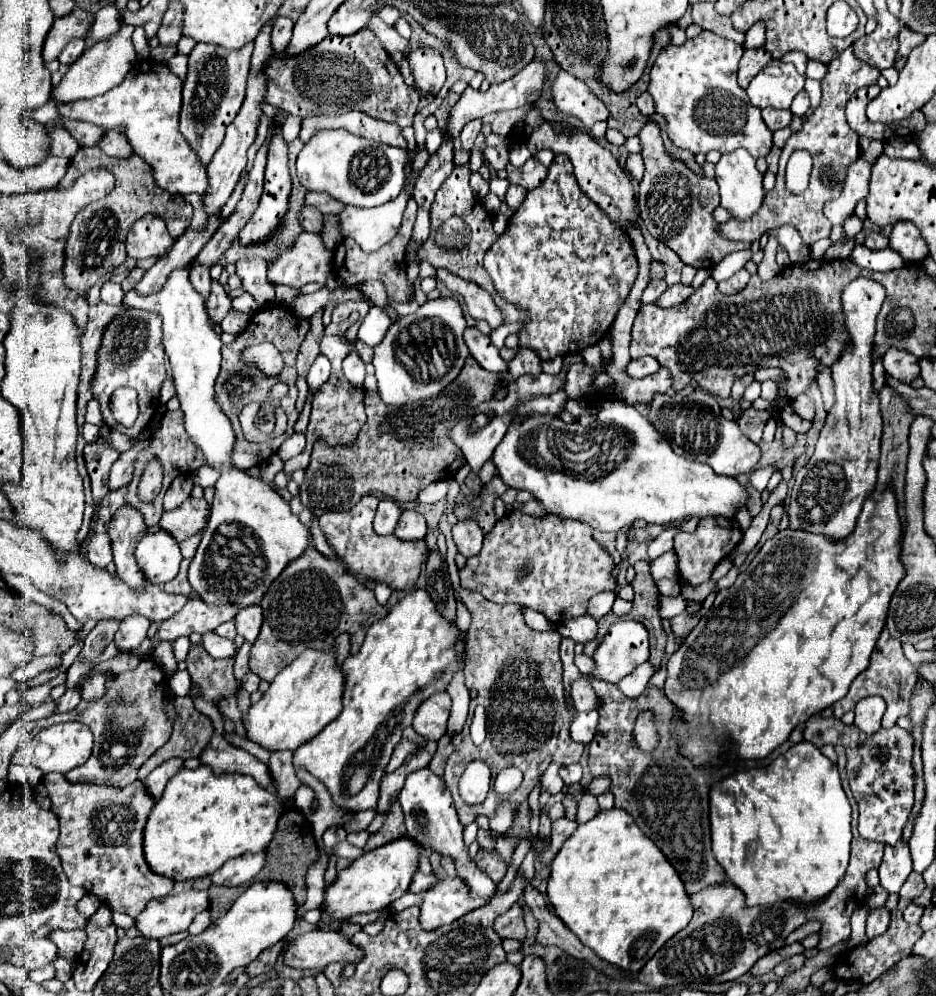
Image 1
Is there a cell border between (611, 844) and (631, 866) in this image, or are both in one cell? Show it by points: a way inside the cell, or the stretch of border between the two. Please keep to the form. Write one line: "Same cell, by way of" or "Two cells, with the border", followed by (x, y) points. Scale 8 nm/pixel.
Same cell, by way of (621, 864)

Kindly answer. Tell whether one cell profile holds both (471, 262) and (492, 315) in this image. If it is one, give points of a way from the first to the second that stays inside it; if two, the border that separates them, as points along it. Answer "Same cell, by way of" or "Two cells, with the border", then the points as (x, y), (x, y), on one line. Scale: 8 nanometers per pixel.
Two cells, with the border (437, 269), (448, 270), (459, 276), (459, 278), (475, 282), (475, 284), (484, 288), (501, 311), (503, 325)

